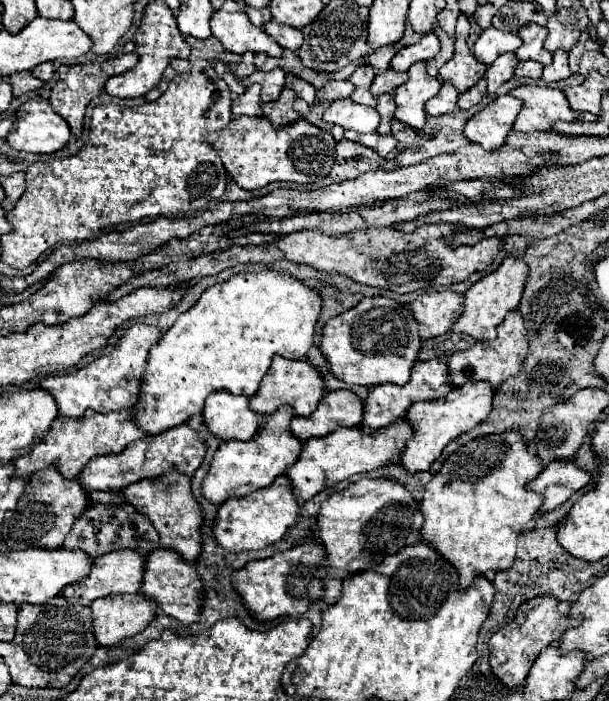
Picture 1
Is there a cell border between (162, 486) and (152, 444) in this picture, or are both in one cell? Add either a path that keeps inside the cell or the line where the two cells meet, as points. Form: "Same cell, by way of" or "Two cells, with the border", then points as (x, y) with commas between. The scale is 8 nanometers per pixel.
Two cells, with the border (133, 483), (141, 482), (143, 479), (157, 478), (159, 475), (168, 474), (172, 470), (188, 475)

